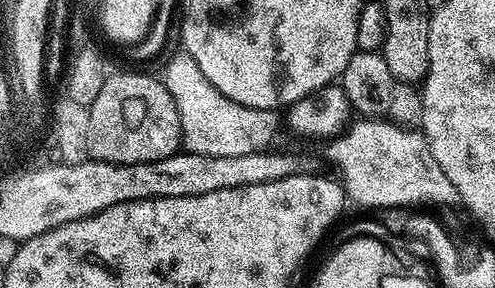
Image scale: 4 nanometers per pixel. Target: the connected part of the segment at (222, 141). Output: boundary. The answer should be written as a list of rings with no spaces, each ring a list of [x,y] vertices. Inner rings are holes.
[[[189,57],[174,59],[166,67],[164,82],[176,109],[180,113],[182,126],[182,147],[192,154],[209,156],[243,156],[267,150],[278,131],[277,110],[252,109],[240,105],[236,100],[224,97],[200,71],[200,65]]]

